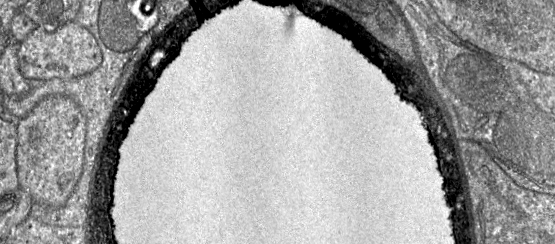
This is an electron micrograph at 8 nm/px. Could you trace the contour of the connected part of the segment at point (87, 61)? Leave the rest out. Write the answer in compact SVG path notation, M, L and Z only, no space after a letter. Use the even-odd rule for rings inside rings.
M70 21L55 30L36 28L18 44L19 71L26 80L71 79L95 70L102 61L102 53L94 36L75 21Z

